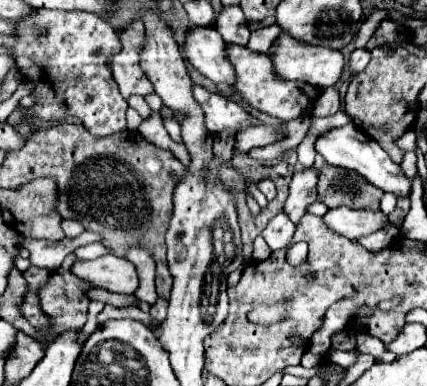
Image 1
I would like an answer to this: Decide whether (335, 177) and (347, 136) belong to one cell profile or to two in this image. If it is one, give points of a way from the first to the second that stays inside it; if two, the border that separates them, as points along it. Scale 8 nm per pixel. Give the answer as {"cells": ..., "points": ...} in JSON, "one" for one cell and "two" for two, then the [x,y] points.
{"cells":"two","points":[[327,163],[331,166],[341,167],[342,169],[360,174],[370,185],[382,190],[383,193]]}

